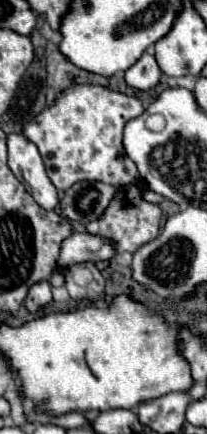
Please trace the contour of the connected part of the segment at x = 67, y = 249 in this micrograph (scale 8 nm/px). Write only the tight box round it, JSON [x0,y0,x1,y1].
[57,234,115,272]

